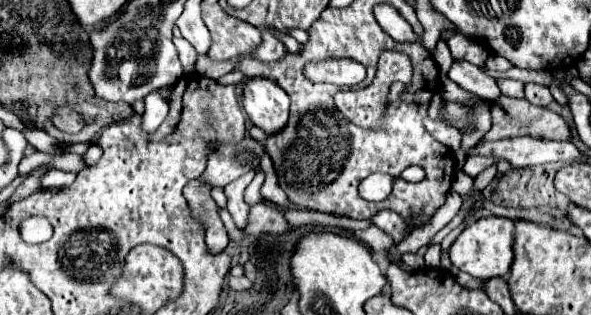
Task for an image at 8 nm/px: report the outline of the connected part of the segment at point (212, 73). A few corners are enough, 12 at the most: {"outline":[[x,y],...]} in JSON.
{"outline":[[198,56],[196,70],[214,80],[232,72],[234,62],[208,60]]}

